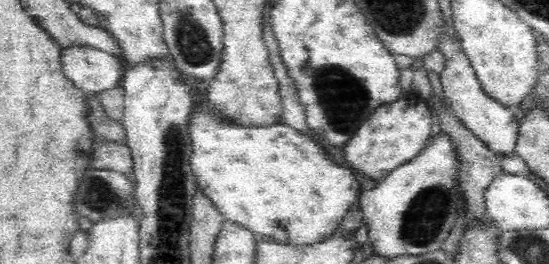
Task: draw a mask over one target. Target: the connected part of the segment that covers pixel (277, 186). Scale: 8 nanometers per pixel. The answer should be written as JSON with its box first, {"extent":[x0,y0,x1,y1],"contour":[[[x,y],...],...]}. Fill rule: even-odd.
{"extent":[191,105,363,248],"contour":[[[205,105],[202,108],[200,106],[194,107],[194,116],[191,117],[191,121],[194,122],[194,125],[191,127],[191,134],[195,148],[191,164],[196,175],[195,181],[207,193],[207,196],[212,198],[216,207],[222,212],[224,219],[240,225],[241,228],[248,230],[248,232],[256,237],[261,237],[261,239],[270,240],[270,242],[292,248],[300,248],[312,247],[330,240],[335,235],[335,231],[341,229],[342,221],[344,221],[344,217],[350,211],[361,210],[359,199],[363,192],[361,188],[362,177],[348,167],[348,165],[338,164],[329,159],[328,155],[326,155],[326,150],[320,144],[320,138],[314,141],[312,137],[308,137],[302,131],[284,123],[258,128],[231,127],[231,125],[217,123],[216,120],[212,119],[212,116],[208,116],[204,112],[204,108]]]}

